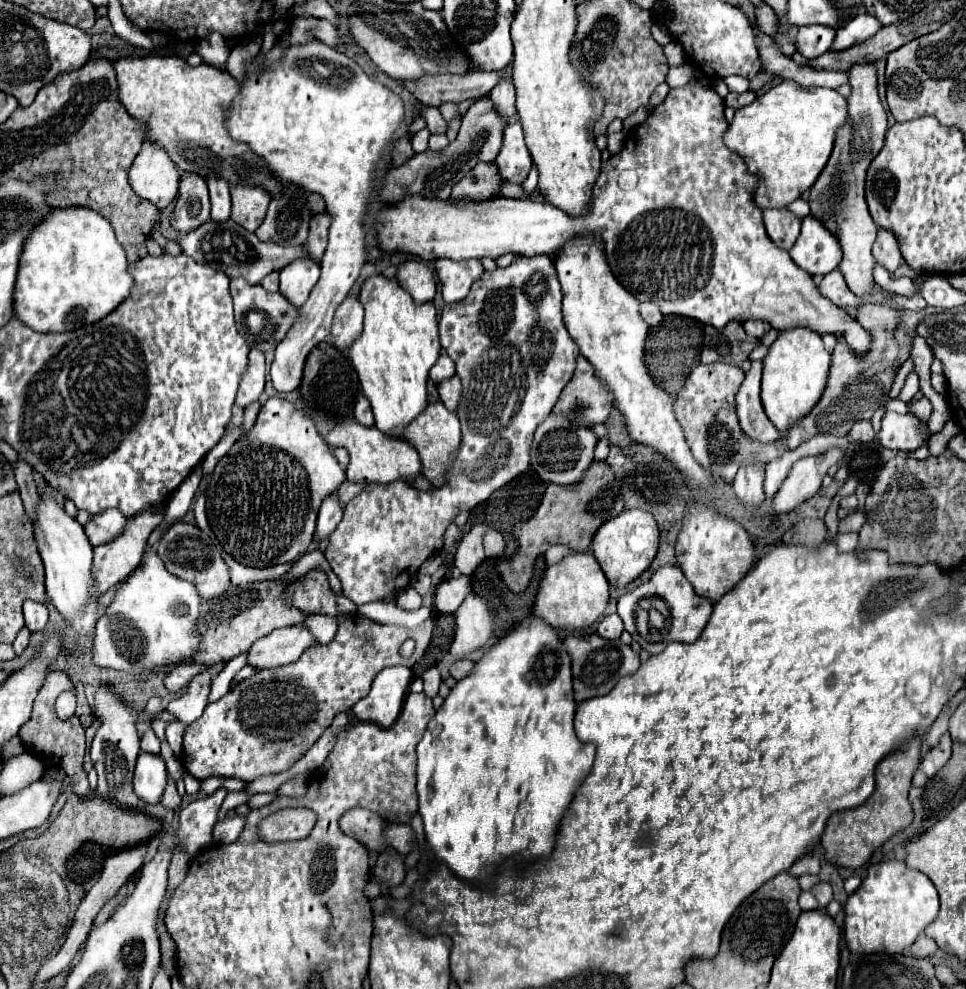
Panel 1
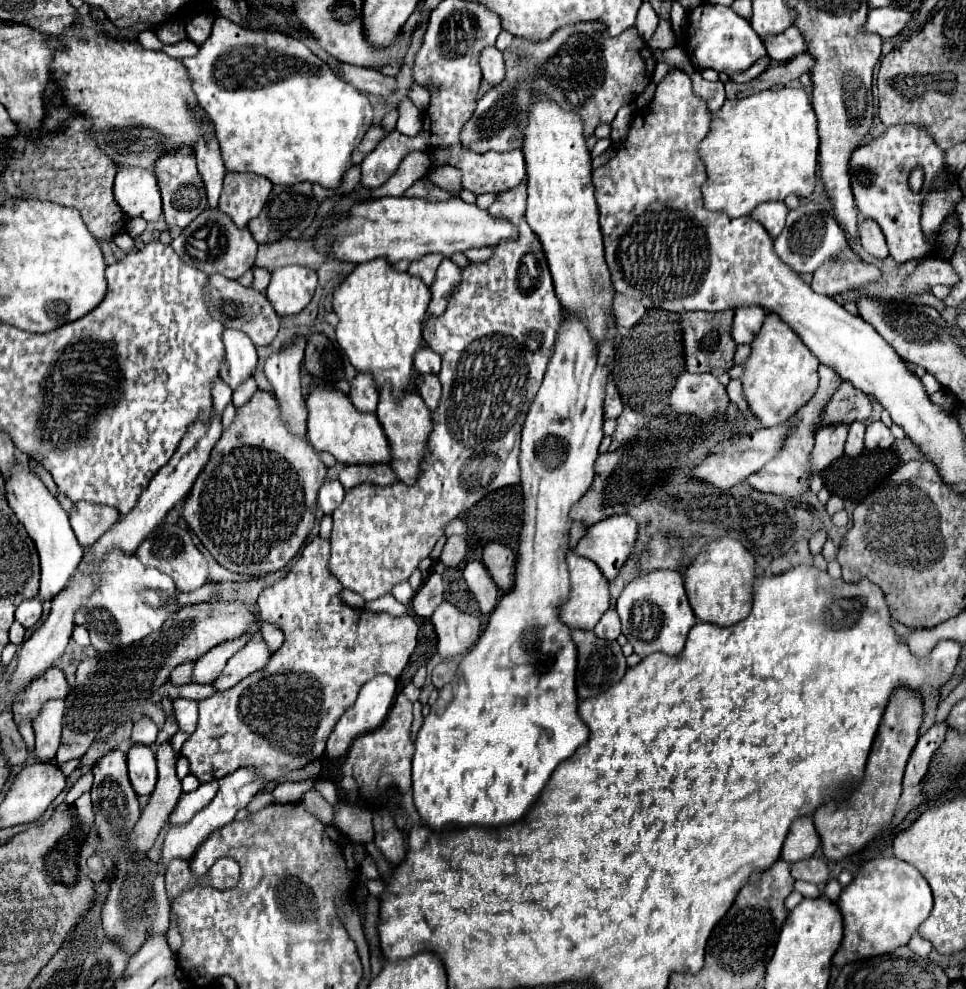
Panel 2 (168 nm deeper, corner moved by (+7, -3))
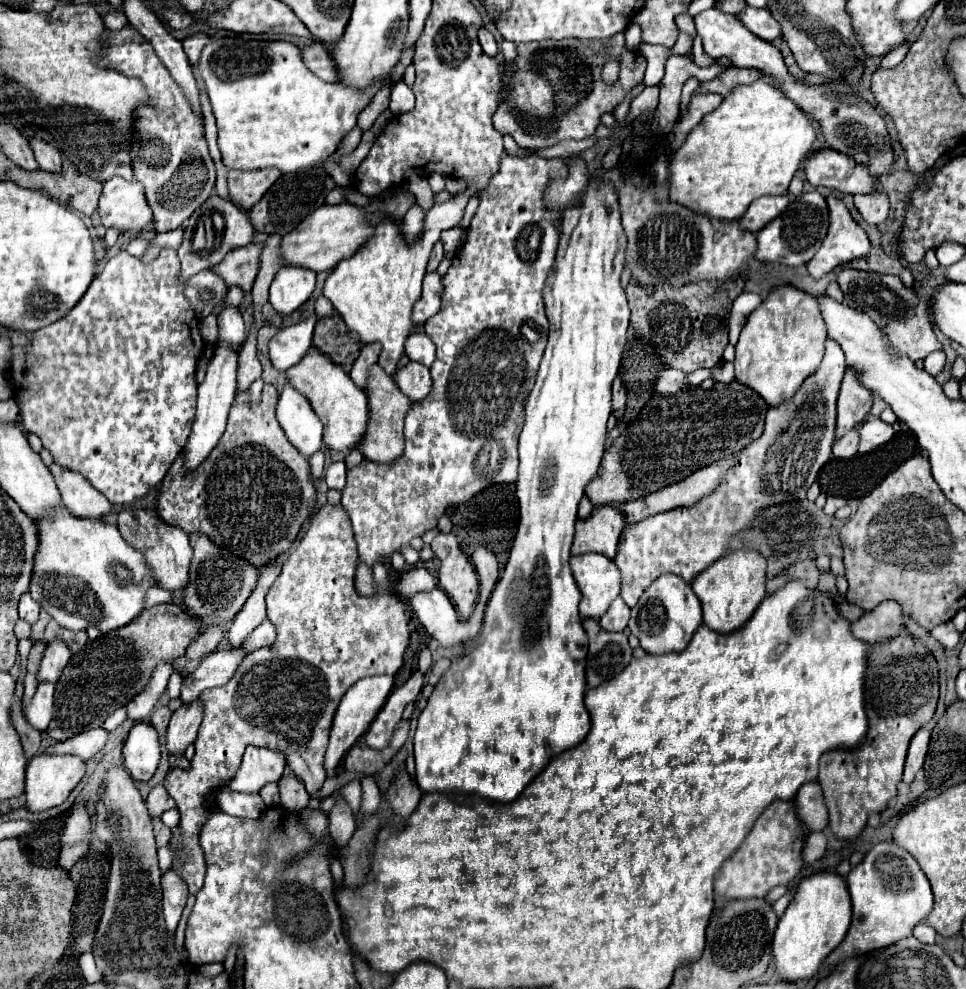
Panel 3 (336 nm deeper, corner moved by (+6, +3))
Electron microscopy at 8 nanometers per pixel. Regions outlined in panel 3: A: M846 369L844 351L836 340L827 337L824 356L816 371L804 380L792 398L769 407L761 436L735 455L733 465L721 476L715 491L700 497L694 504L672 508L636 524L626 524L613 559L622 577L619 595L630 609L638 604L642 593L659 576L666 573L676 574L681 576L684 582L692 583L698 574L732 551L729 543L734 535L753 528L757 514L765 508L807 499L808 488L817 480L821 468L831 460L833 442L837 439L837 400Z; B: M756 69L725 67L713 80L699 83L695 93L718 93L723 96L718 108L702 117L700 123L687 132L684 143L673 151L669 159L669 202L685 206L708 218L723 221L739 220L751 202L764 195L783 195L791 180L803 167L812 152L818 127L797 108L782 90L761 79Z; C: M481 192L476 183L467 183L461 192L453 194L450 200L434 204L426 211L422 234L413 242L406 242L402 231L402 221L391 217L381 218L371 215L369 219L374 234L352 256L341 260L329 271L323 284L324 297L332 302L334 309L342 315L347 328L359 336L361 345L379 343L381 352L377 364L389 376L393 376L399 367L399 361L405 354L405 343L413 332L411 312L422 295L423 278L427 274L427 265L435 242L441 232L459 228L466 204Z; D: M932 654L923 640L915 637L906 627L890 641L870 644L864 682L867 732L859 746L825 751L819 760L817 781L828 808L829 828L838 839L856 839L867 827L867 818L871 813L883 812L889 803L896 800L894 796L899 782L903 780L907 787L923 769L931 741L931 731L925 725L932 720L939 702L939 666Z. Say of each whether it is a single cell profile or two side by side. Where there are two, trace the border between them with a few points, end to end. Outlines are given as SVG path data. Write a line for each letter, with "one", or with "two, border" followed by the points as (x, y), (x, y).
A: one
B: two, border (760, 79), (758, 78), (747, 84), (737, 84), (723, 96)
C: one
D: two, border (924, 727), (922, 726), (909, 741), (902, 768), (903, 779)

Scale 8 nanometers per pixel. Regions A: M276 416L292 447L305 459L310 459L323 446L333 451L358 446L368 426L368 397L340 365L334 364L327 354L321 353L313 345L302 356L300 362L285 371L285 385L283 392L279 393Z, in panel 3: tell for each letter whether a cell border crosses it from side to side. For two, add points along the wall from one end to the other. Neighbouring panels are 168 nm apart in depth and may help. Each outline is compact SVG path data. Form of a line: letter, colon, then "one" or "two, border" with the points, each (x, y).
A: two, border (285, 383), (289, 383), (305, 398), (320, 420), (322, 424), (323, 445)

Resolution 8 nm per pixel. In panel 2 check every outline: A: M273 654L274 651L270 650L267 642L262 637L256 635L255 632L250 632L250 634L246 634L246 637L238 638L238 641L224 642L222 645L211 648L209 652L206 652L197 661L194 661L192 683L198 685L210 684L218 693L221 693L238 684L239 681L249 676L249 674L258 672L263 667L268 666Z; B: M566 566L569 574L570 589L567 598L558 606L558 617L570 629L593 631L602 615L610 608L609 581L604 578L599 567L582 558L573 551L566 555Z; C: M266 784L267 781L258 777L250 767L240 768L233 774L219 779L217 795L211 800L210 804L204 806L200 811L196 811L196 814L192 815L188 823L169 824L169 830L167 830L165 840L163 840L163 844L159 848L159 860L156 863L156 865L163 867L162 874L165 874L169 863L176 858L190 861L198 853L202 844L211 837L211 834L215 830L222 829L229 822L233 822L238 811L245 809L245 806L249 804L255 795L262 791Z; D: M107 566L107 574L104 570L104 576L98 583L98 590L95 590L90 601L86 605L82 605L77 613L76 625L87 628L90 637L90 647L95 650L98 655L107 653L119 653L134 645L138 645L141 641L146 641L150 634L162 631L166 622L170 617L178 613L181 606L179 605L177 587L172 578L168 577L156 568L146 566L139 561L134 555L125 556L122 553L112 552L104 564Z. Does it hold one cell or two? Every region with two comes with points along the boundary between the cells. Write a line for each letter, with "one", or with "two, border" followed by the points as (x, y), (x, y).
A: two, border (256, 635), (247, 641), (226, 662), (212, 684)
B: one
C: one
D: one

